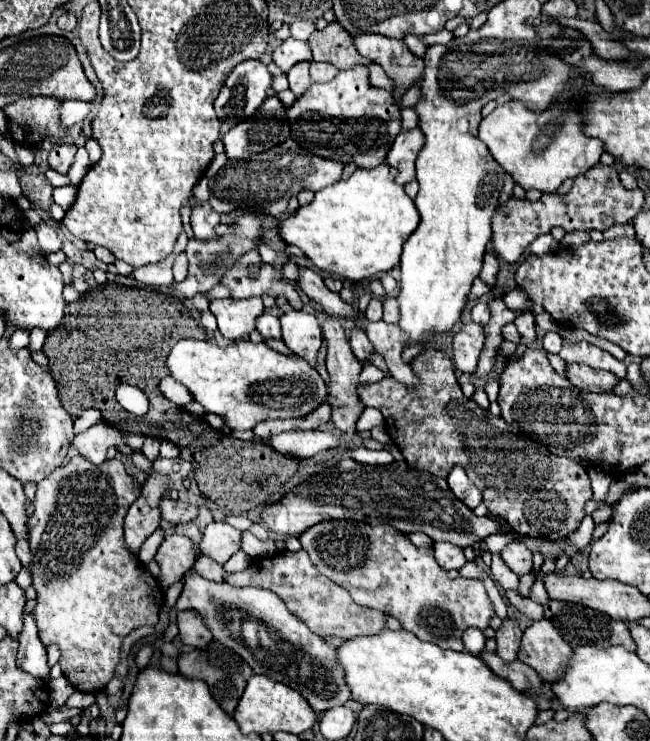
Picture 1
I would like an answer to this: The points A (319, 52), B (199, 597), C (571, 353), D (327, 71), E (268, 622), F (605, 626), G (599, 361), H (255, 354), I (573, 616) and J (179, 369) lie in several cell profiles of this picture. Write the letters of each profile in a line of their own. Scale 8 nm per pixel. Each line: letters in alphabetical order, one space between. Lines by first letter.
A
B E
C G
D
F I
H J

